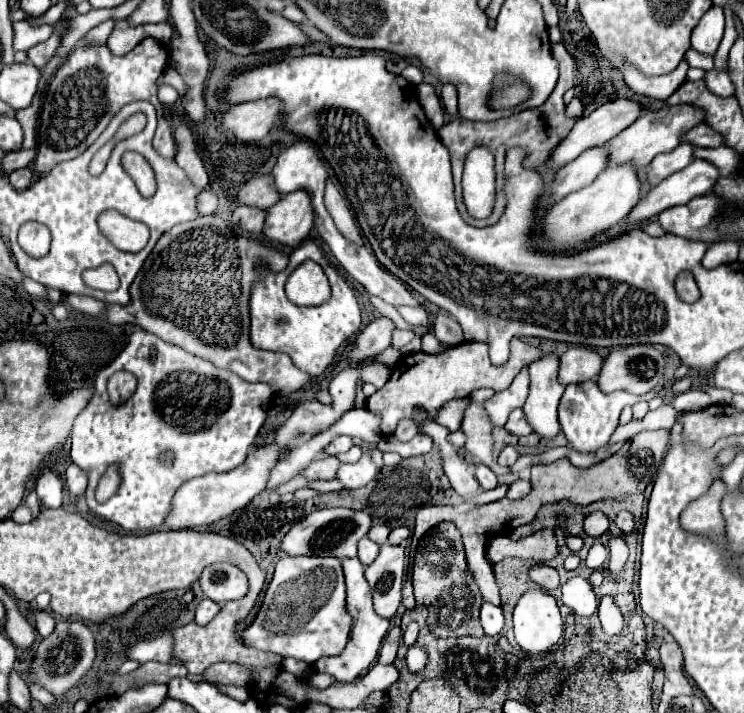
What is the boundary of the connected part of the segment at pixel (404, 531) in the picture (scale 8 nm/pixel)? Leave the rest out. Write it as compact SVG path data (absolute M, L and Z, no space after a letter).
M406 526L394 528L390 532L390 543L392 545L404 545L410 534L411 530Z

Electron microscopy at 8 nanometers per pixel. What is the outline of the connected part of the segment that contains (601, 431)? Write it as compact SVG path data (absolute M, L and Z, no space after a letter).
M586 380L584 384L568 384L566 392L560 400L558 406L558 418L560 418L560 428L564 432L564 436L568 438L570 446L578 452L596 452L598 448L606 446L612 432L618 426L618 418L624 406L628 404L636 404L644 400L644 396L632 396L628 392L612 392L612 394L604 394L600 390L600 386L596 384L596 380Z

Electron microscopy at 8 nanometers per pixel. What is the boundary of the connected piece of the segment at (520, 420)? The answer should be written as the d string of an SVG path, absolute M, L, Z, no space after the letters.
M518 408L518 410L514 410L514 412L510 414L510 418L508 418L508 422L504 424L504 428L506 428L508 432L512 432L512 434L518 434L518 436L528 436L528 434L532 432L532 426L528 424L522 408Z

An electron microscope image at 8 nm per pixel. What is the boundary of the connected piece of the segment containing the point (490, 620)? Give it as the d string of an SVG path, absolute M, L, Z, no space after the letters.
M484 602L484 604L482 604L482 610L480 610L480 620L482 620L482 628L484 628L484 634L486 634L486 636L496 636L496 634L500 634L502 622L504 622L502 608Z

